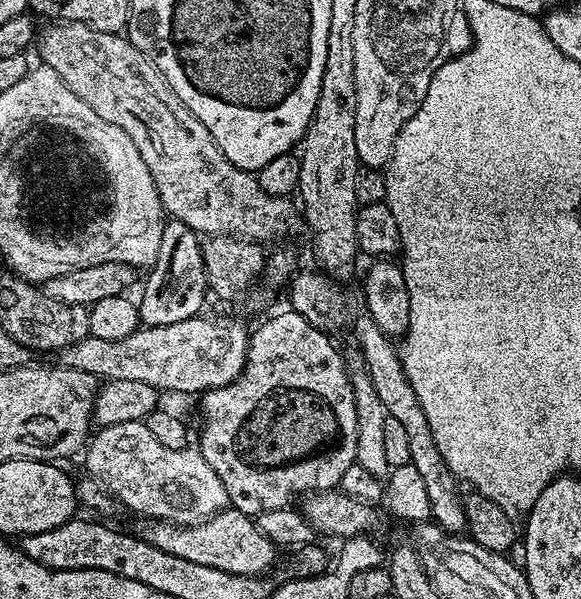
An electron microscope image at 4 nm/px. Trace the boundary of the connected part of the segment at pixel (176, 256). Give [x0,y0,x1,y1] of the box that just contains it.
[137,219,208,327]

